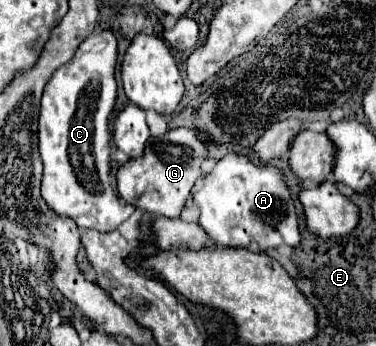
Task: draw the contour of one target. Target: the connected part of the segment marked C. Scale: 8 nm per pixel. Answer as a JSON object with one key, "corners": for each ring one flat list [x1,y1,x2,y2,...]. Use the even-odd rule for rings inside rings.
{"corners":[[103,29,93,33,81,43,73,61,63,65,53,73,49,85,45,85,41,99,41,115,39,115,39,153,43,161,43,181,41,181,41,197,47,207,57,215,65,215,77,223,77,227,95,229,101,233,115,231,129,215,135,211,129,203,119,203,119,197,111,183,111,129,109,119,117,99,117,39,113,31]]}

